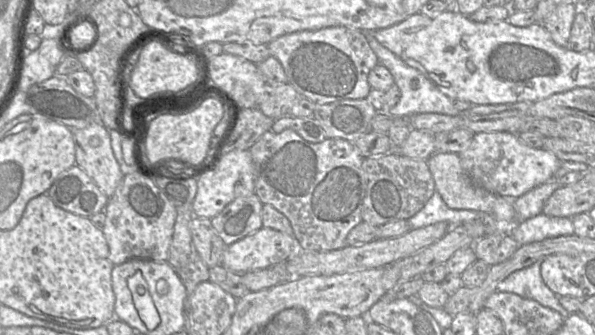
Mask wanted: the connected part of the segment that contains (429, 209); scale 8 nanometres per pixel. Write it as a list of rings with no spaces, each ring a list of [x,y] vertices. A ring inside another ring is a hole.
[[[435,191],[423,208],[407,221],[411,229],[417,229],[438,222],[449,222],[452,225],[457,225],[473,220],[487,219],[488,217],[491,216],[480,211],[451,209],[444,202],[440,193]]]

